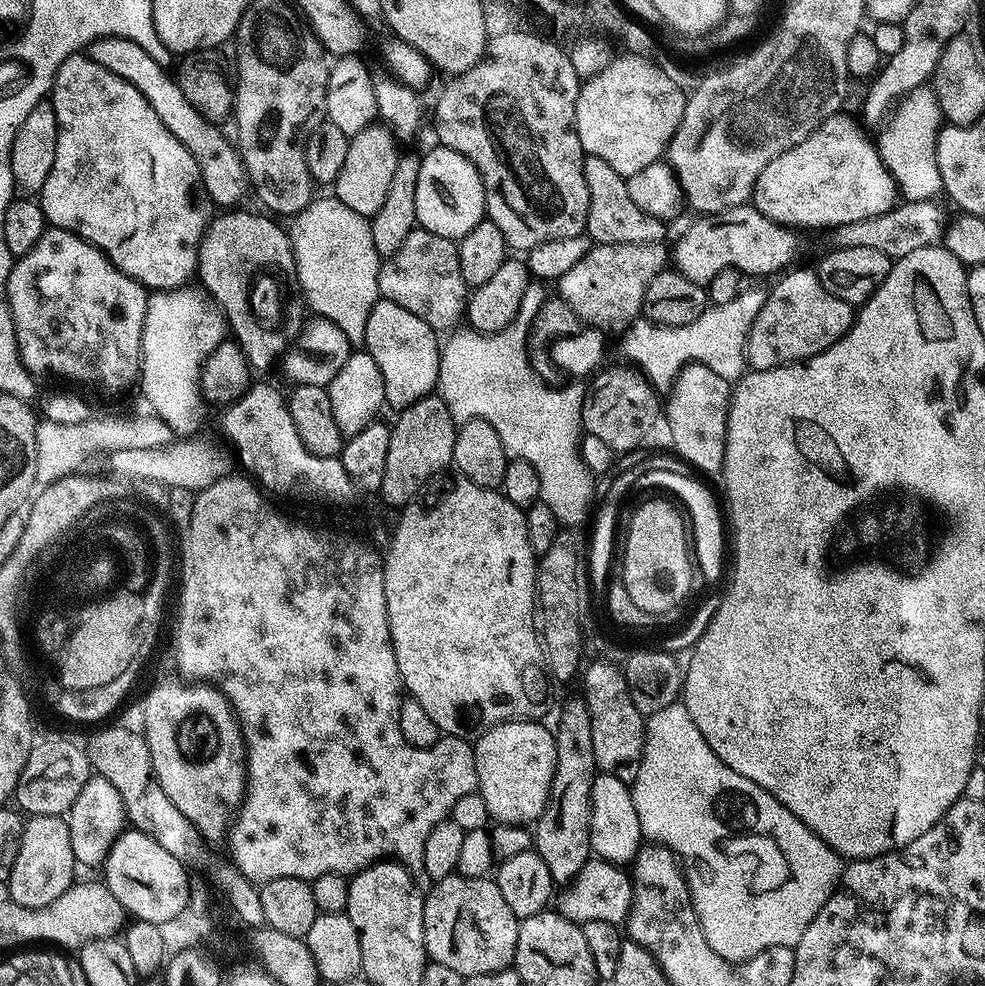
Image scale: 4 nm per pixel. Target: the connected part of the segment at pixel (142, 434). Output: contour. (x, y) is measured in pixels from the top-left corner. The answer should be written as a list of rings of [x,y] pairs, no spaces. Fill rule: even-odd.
[[[155,414],[148,416],[124,416],[121,420],[95,420],[89,418],[83,424],[53,424],[44,422],[36,430],[36,482],[37,485],[53,484],[58,478],[71,475],[77,471],[80,460],[87,456],[96,456],[99,452],[111,454],[118,450],[142,450],[143,448],[157,448],[163,444],[170,444],[174,433],[166,422],[162,422]]]

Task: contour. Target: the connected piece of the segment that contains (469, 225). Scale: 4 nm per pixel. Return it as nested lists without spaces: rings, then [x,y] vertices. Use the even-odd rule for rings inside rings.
[[[443,146],[420,156],[418,194],[414,194],[416,222],[430,234],[459,242],[480,220],[485,219],[484,187],[478,170],[466,157]]]

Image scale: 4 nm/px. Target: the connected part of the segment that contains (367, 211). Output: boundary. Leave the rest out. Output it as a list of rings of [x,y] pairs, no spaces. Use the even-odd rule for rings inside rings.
[[[373,122],[370,127],[363,128],[361,132],[350,137],[346,150],[346,162],[342,162],[342,170],[334,185],[336,199],[341,200],[346,206],[350,206],[350,210],[354,210],[354,214],[371,218],[381,208],[386,193],[390,191],[390,182],[394,178],[394,170],[398,167],[402,155],[401,149],[398,150],[396,147],[398,147],[398,141],[395,133],[392,132],[390,127],[380,122]]]

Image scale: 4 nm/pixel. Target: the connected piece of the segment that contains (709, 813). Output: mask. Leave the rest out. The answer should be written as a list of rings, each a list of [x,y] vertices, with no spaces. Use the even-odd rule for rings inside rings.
[[[682,702],[662,706],[662,710],[647,717],[642,758],[638,766],[638,774],[630,782],[630,787],[634,810],[638,813],[641,837],[645,841],[659,844],[661,848],[668,848],[676,857],[683,871],[684,880],[688,883],[692,909],[696,912],[702,934],[706,938],[706,942],[710,942],[710,950],[714,950],[714,954],[718,954],[722,958],[733,962],[743,962],[774,946],[795,949],[802,934],[806,934],[806,926],[810,926],[810,922],[814,922],[818,910],[822,910],[822,906],[826,906],[826,902],[832,897],[836,887],[840,885],[840,876],[846,867],[841,856],[829,844],[822,842],[822,838],[818,838],[818,834],[814,834],[814,830],[810,830],[810,826],[806,826],[798,818],[794,818],[794,814],[790,814],[790,810],[786,810],[786,806],[782,806],[782,802],[778,802],[778,798],[771,796],[765,788],[750,782],[750,778],[742,778],[742,774],[734,774],[734,770],[730,770],[730,766],[726,766],[726,762],[722,762],[722,758],[718,758],[718,754],[714,754],[714,750],[710,750],[710,746],[706,746],[706,738],[702,738],[702,730],[698,730],[698,726],[694,726],[694,718],[690,718],[690,710],[686,710],[686,706]]]

